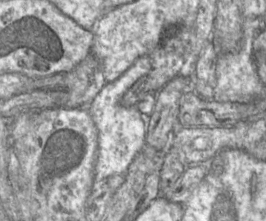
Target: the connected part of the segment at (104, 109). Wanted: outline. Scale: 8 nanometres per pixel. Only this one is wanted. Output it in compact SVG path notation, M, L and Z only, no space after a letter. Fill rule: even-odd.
M150 56L137 58L116 80L107 82L88 106L98 132L98 150L94 166L94 182L115 174L125 174L136 155L146 144L150 116L140 113L136 105L125 107L121 99L125 92L151 69Z

